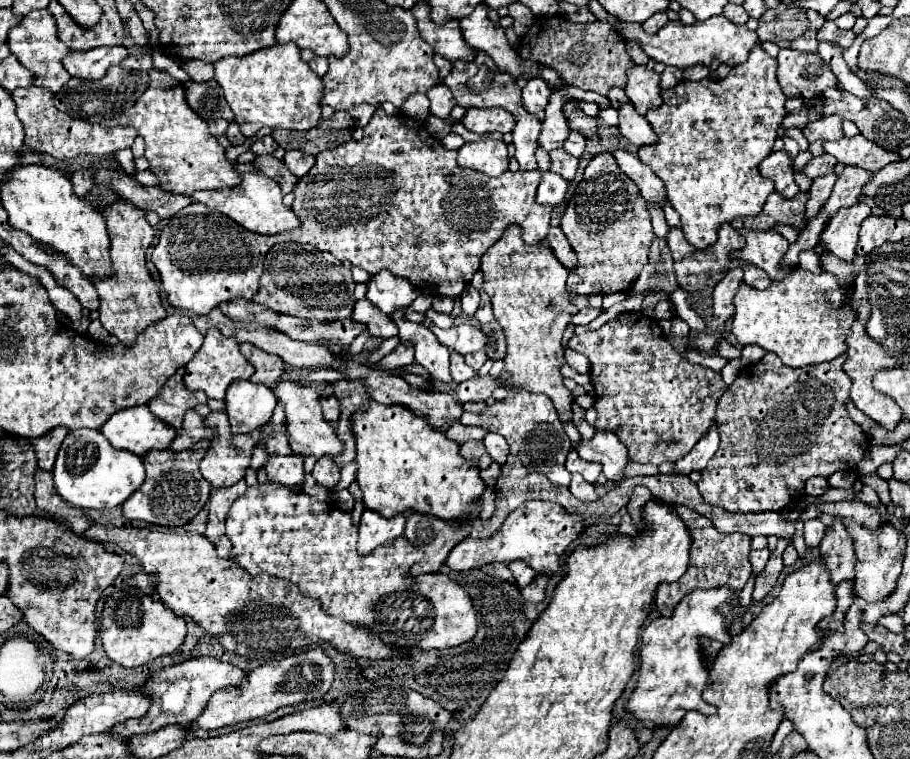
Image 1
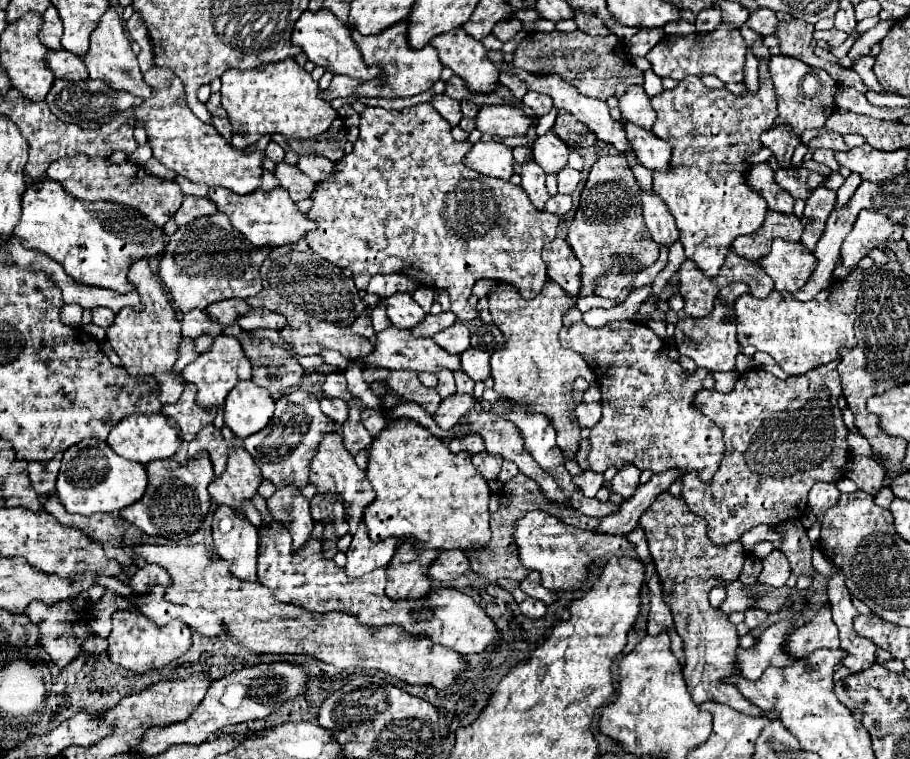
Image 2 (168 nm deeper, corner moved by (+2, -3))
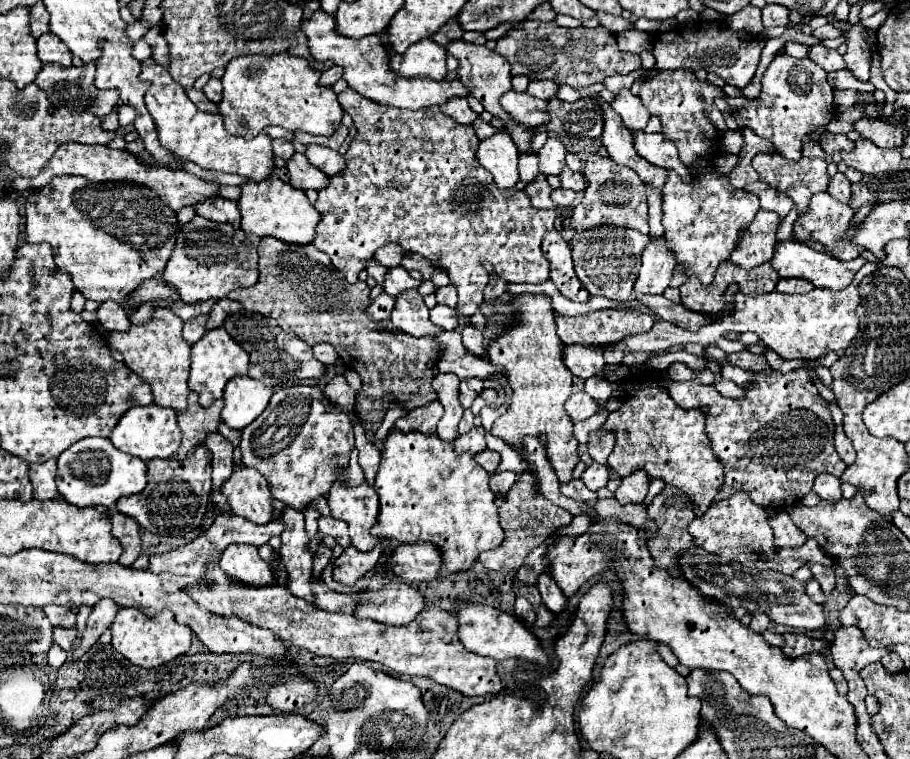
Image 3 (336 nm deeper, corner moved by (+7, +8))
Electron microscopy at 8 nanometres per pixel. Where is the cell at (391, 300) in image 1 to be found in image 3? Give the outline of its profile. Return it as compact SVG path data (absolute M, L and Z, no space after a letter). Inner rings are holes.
M416 288L406 290L396 298L396 306L392 310L390 320L398 330L416 338L436 336L440 332L440 328L430 322L428 308Z

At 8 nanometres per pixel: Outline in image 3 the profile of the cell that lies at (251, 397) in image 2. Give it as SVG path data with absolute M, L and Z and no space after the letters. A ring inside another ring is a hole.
M236 376L224 390L226 406L222 410L222 420L234 430L244 430L266 410L270 396L272 388L264 382L256 382L248 376Z

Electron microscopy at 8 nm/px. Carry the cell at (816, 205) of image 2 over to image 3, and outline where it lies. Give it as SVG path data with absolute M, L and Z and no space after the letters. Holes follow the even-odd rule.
M818 192L812 196L810 210L794 222L794 236L818 240L838 260L854 260L854 258L862 256L862 252L864 252L862 246L856 246L850 242L852 234L856 234L856 226L860 226L860 222L854 222L854 216L856 216L856 212L848 204L836 202L828 192Z

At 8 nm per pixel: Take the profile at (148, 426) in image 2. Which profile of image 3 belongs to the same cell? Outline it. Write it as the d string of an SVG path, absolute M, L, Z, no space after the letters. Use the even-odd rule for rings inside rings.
M156 404L150 406L136 406L132 410L128 410L118 426L112 430L112 444L122 450L128 452L144 462L150 462L154 458L174 458L180 446L180 426L176 422L176 412L172 408L160 408Z

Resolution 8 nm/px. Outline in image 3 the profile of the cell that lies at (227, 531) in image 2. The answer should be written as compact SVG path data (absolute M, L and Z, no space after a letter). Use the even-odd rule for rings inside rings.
M232 544L220 558L222 572L232 580L248 586L276 584L276 572L258 556L258 548L250 544Z

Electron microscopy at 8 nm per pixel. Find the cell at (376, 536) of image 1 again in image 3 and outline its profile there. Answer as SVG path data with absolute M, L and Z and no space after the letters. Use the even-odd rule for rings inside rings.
M348 546L342 552L342 556L336 558L332 576L340 584L354 584L366 572L376 568L376 562L378 562L380 556L382 556L382 546L376 546L370 552L360 552L354 546Z

